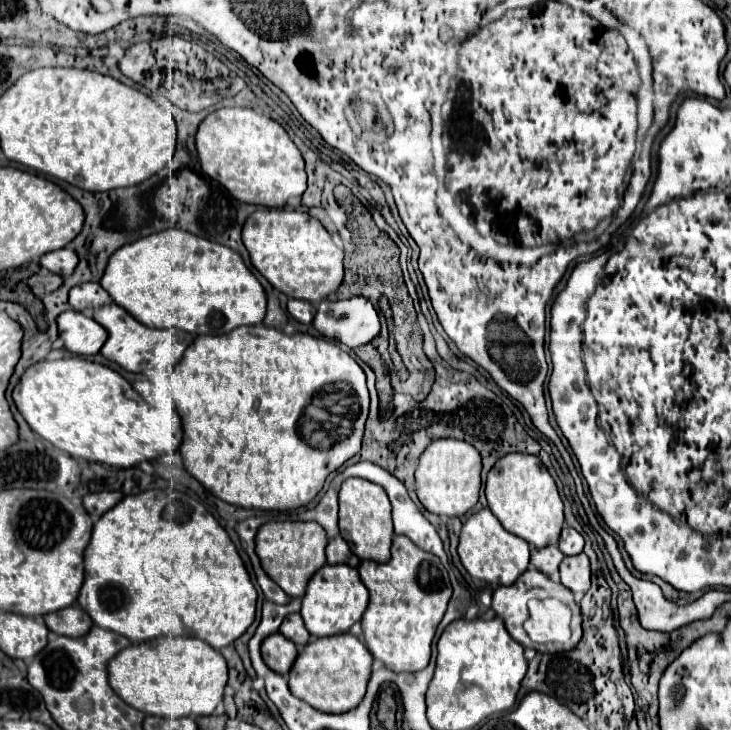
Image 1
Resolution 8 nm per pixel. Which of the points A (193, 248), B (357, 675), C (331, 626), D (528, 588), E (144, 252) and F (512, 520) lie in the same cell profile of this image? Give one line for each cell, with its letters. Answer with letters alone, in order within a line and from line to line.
A E
B
C
D
F

